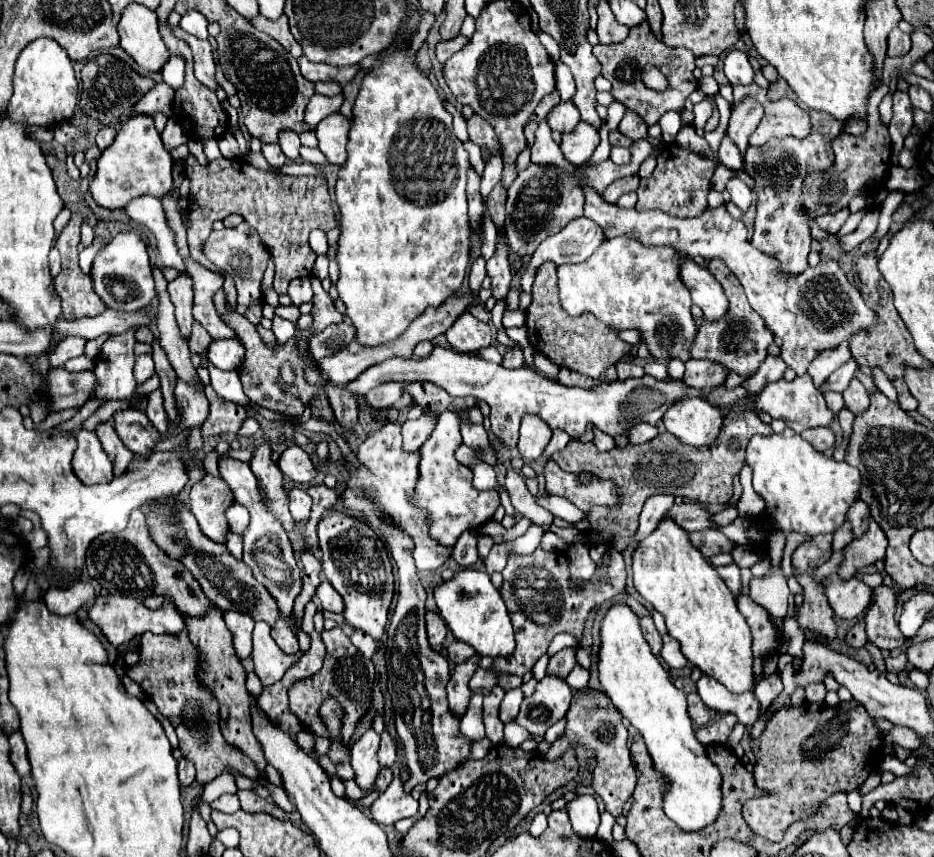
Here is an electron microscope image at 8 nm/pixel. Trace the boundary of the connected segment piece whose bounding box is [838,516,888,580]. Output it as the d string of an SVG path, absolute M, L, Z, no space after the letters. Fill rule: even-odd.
M870 516L866 534L862 538L856 538L850 546L846 546L846 554L844 554L846 558L838 570L840 578L850 580L858 570L872 566L878 560L884 560L886 546L888 546L888 538L886 538L884 530Z

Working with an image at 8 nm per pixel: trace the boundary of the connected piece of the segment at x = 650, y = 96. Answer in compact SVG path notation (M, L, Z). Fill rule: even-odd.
M648 22L632 28L630 36L620 44L594 46L594 56L602 64L602 76L612 82L610 92L612 92L614 100L618 100L626 108L638 112L646 124L656 124L668 110L678 112L684 106L686 96L690 96L694 90L698 90L698 80L692 74L696 68L696 64L694 64L696 56L686 48L668 48L664 42L658 42L656 38L652 38L652 30L648 30ZM646 64L654 64L656 68L660 68L660 72L670 82L668 90L654 92L644 86L640 74Z

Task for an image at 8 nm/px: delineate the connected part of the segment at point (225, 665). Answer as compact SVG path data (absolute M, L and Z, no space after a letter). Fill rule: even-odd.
M212 608L208 610L206 618L184 616L184 620L188 626L188 634L192 638L192 644L196 644L202 658L202 664L198 668L198 678L202 680L204 686L208 686L208 690L216 694L220 702L220 716L222 716L220 726L222 726L222 734L226 742L240 748L256 764L258 778L266 780L266 758L264 758L264 752L260 750L260 742L256 740L252 732L252 704L254 704L252 698L254 696L246 690L246 670L240 658L236 656L232 634L222 620L222 612L218 608Z

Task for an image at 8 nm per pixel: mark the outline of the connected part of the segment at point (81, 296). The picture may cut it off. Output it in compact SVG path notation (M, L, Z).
M72 212L70 222L64 226L64 230L60 232L60 236L56 238L56 248L62 254L62 272L54 278L54 286L62 298L62 310L64 310L64 318L68 320L78 320L84 316L98 316L104 312L104 302L96 296L94 288L92 288L92 280L88 274L84 274L78 266L78 242L80 242L80 224L82 224L82 214L80 212Z

